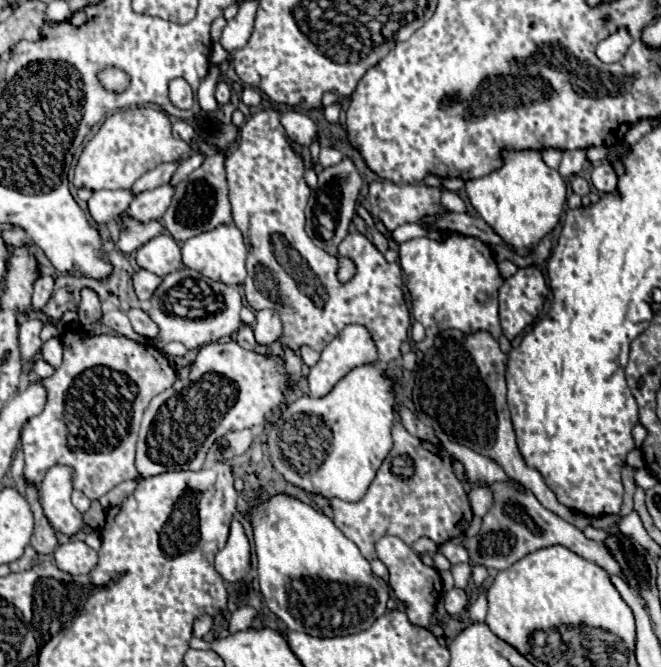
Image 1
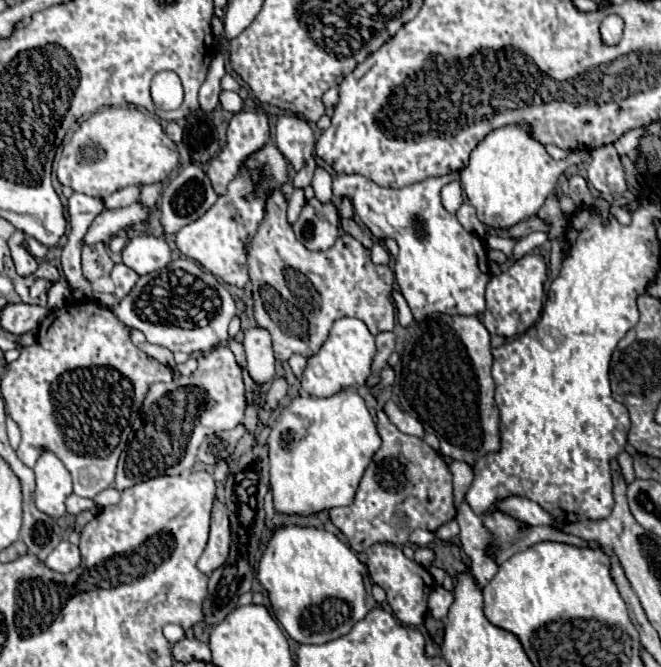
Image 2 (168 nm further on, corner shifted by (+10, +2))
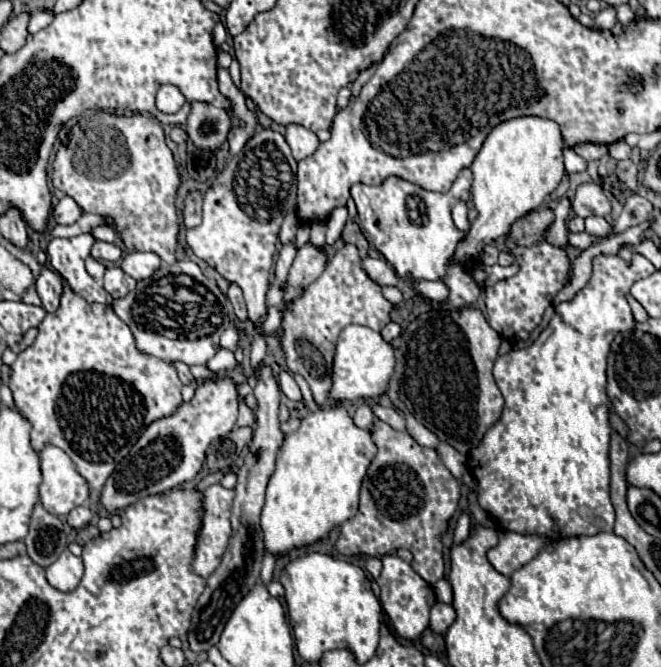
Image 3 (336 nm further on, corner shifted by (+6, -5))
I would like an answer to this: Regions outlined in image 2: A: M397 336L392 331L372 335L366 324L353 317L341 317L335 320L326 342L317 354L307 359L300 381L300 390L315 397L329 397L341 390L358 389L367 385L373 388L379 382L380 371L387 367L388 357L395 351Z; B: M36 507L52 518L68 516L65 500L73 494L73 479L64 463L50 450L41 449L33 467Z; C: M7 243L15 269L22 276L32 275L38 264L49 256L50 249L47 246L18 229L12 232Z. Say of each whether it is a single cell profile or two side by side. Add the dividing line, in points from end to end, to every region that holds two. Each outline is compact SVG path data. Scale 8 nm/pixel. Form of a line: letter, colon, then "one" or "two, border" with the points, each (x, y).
A: two, border (375, 335), (376, 351), (371, 363), (370, 374), (366, 380), (367, 384)
B: one
C: two, border (26, 236), (24, 239), (25, 248), (39, 262)

